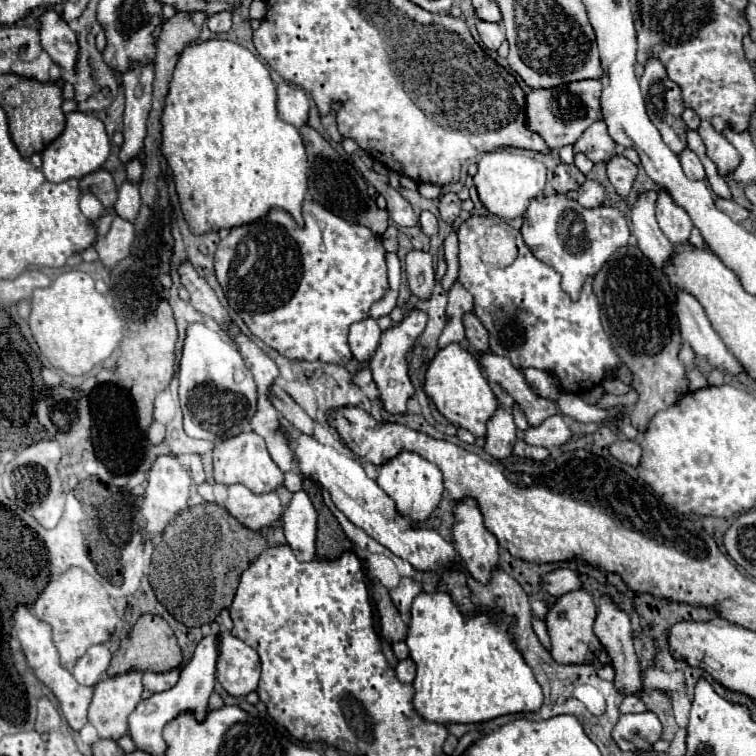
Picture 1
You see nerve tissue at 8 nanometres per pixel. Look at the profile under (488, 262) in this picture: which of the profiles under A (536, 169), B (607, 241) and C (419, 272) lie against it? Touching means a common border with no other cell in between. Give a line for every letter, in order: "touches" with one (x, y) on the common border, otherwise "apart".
A: touches (499, 217)
B: touches (553, 269)
C: apart

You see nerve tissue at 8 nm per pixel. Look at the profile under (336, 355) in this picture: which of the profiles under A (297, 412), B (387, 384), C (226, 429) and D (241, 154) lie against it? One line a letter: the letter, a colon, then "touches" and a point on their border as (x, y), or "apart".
A: apart
B: apart
C: apart
D: touches (282, 209)

